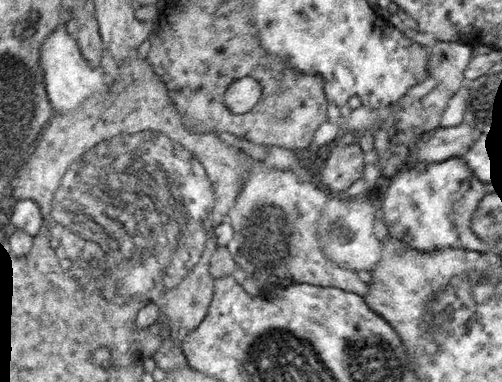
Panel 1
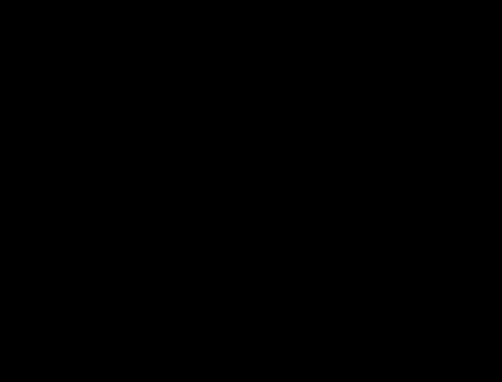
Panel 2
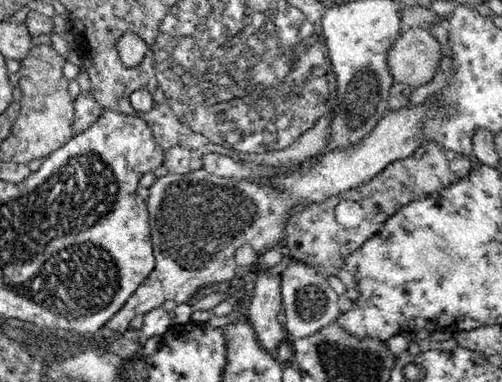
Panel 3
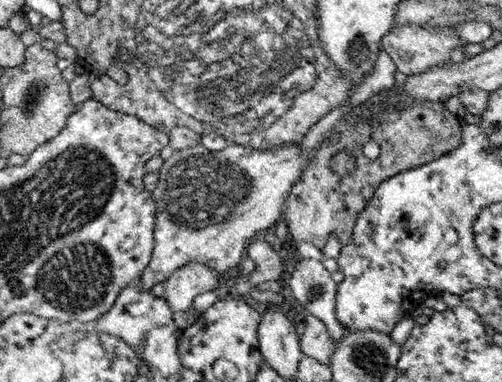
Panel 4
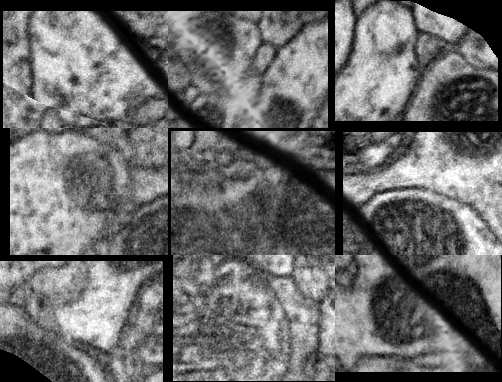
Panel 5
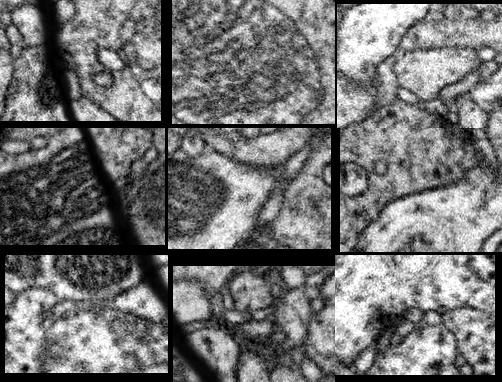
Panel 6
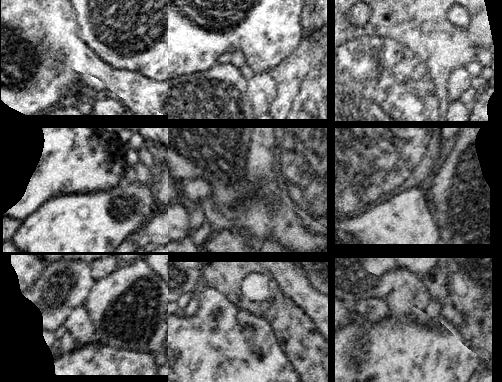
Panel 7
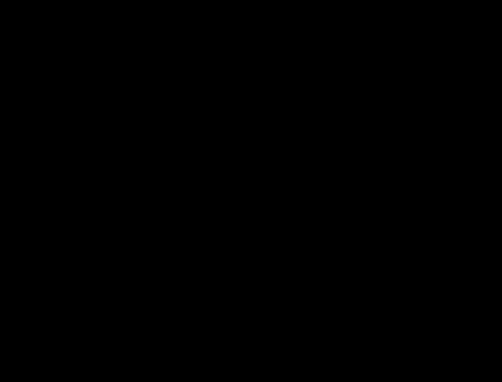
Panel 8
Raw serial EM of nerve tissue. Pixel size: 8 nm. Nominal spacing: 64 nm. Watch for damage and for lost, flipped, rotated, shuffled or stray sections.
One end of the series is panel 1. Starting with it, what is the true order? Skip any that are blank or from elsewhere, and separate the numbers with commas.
1, 6, 4, 3, 7, 5

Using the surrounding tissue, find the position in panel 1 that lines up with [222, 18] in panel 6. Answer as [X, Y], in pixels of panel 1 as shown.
[85, 226]

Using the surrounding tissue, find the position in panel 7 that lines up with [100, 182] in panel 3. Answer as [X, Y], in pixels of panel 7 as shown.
[225, 16]

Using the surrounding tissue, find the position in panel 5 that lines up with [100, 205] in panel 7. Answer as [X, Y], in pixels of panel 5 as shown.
[299, 101]

